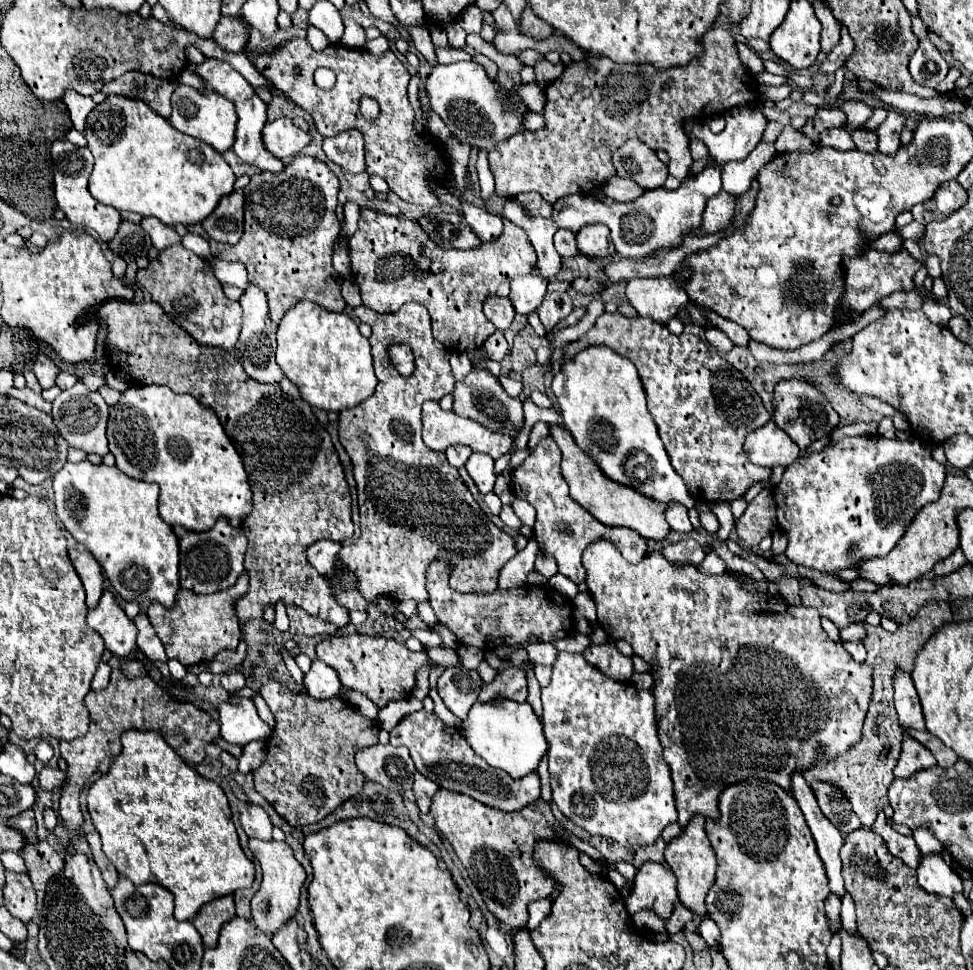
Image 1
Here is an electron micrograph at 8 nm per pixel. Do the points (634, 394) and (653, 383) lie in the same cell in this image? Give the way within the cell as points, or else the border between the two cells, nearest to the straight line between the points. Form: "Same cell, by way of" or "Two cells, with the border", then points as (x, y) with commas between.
Two cells, with the border (607, 347), (619, 354), (619, 356), (628, 358), (635, 365), (645, 389), (648, 409), (653, 415), (659, 436), (663, 441)

